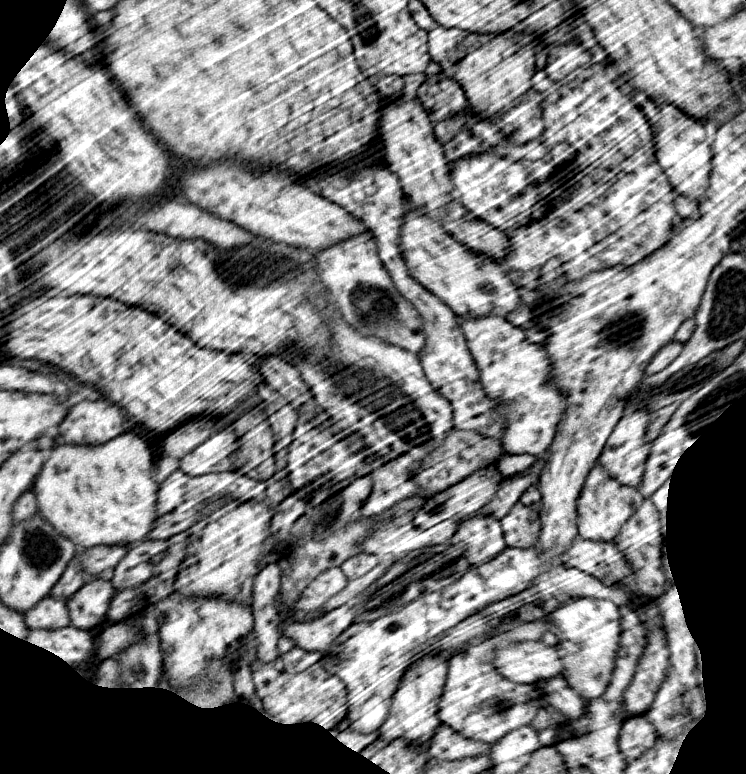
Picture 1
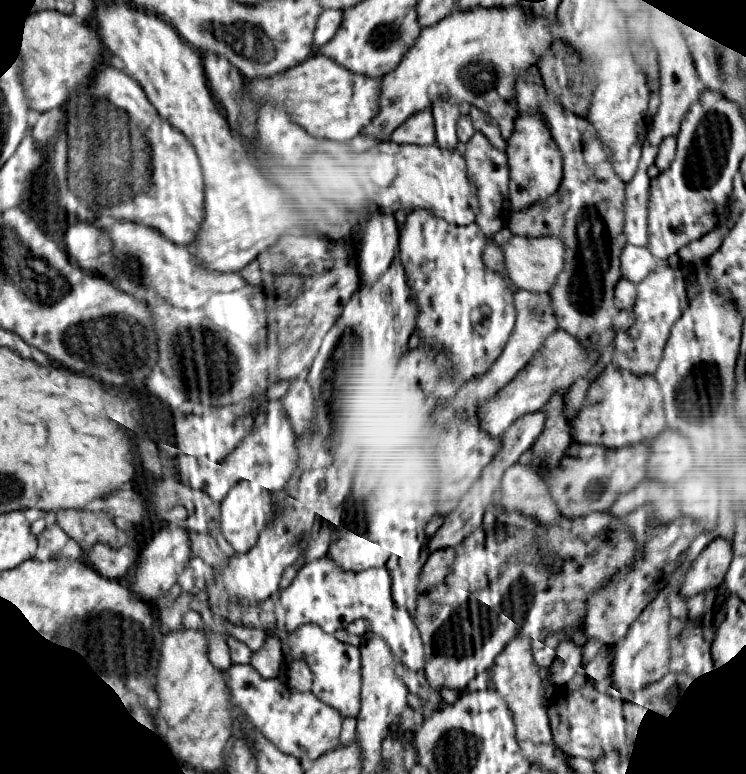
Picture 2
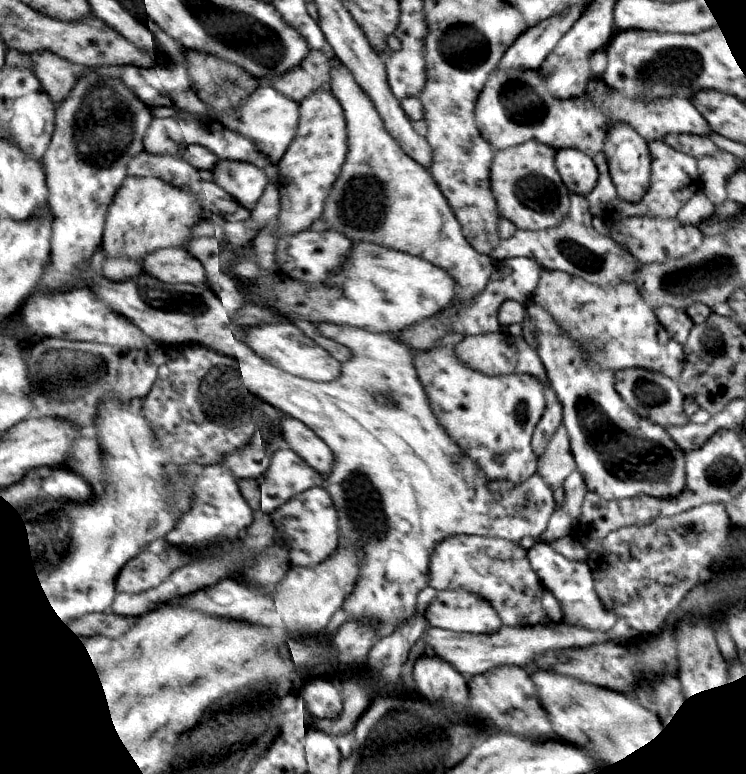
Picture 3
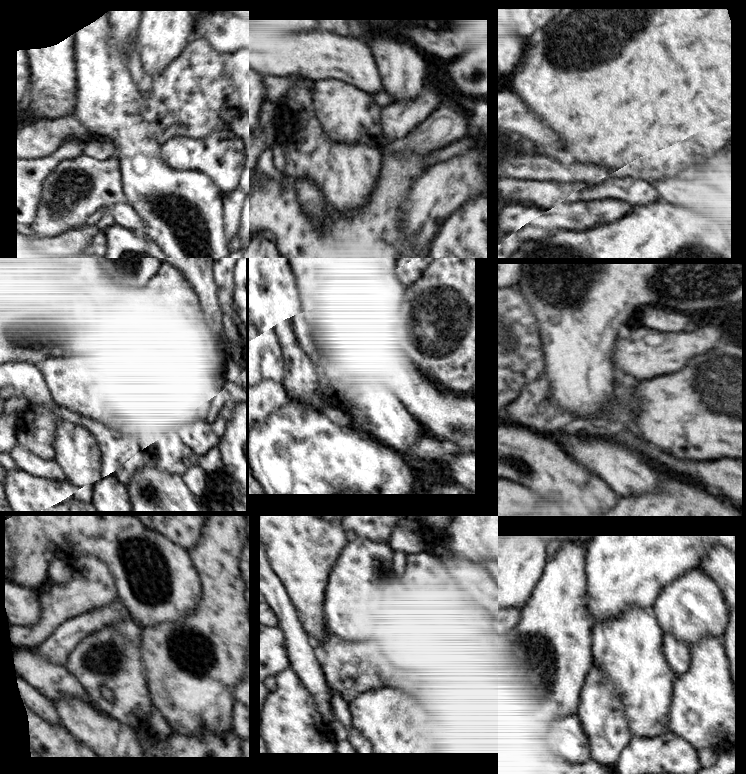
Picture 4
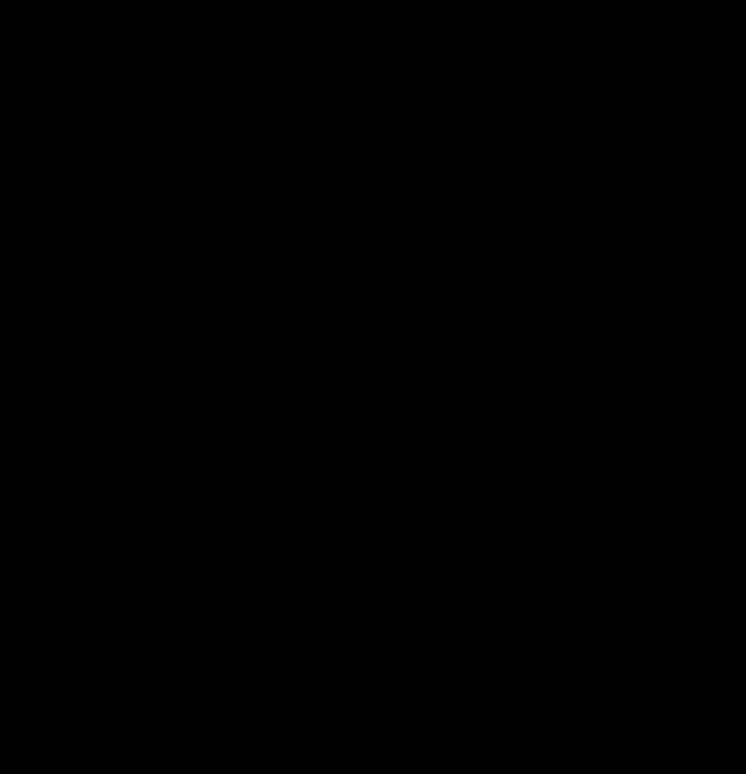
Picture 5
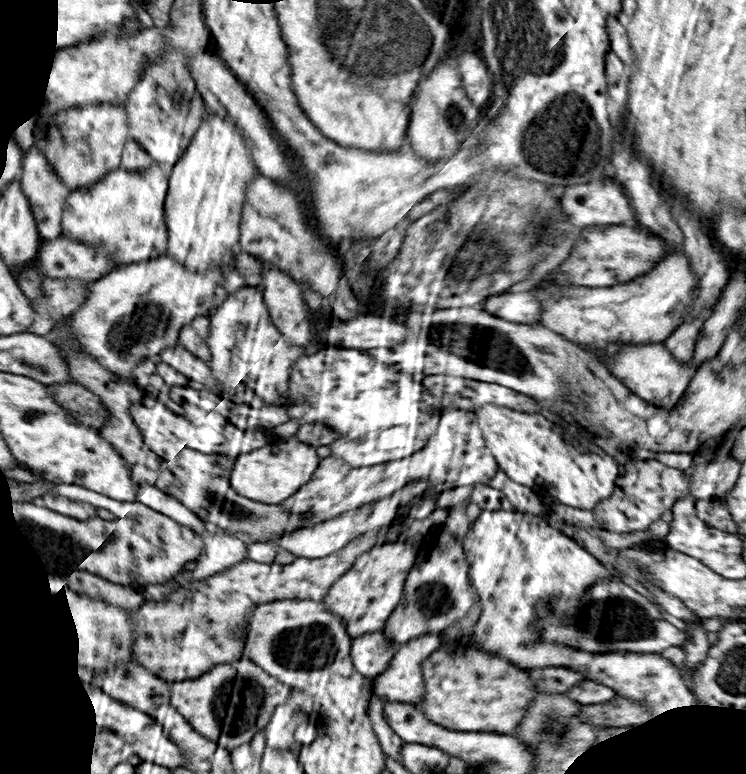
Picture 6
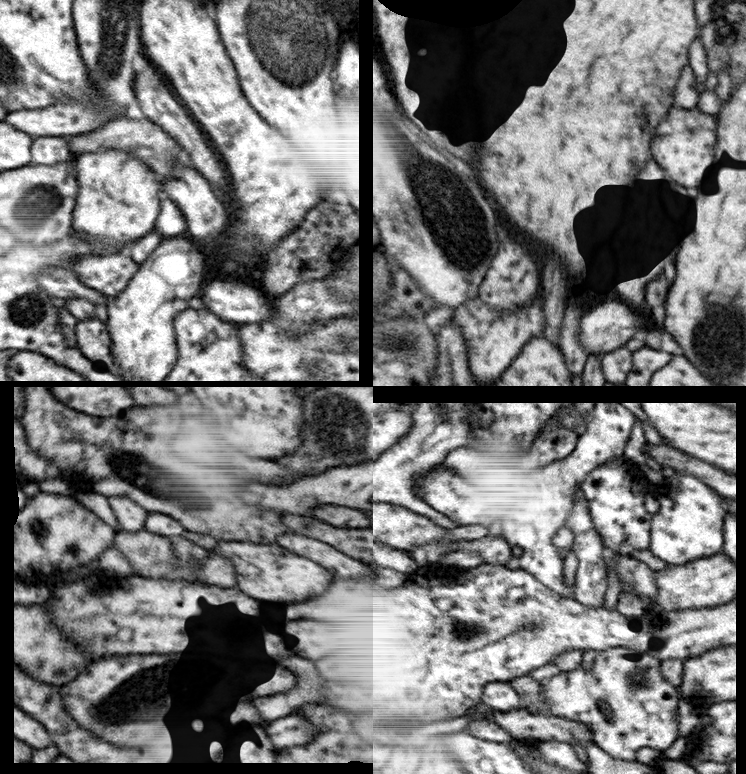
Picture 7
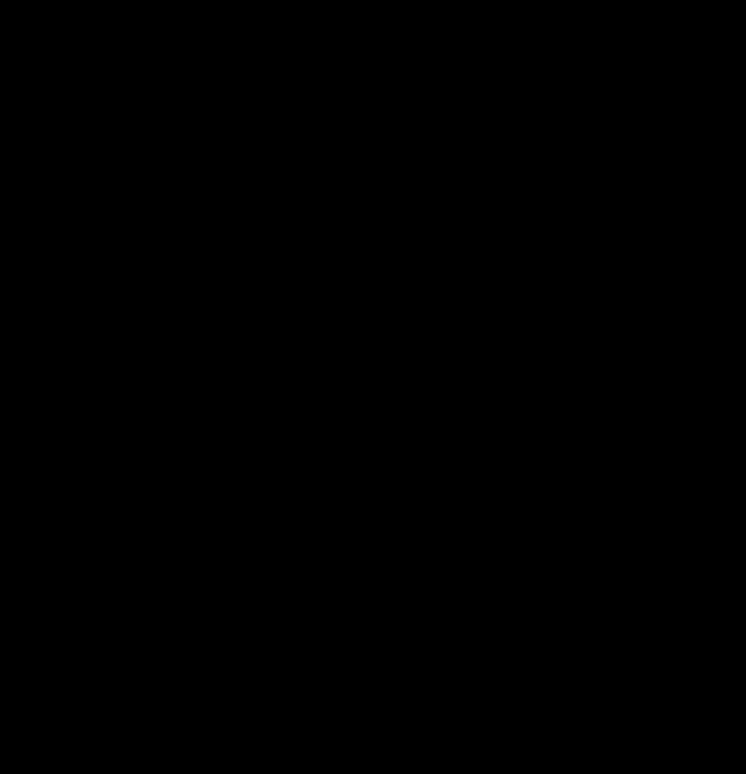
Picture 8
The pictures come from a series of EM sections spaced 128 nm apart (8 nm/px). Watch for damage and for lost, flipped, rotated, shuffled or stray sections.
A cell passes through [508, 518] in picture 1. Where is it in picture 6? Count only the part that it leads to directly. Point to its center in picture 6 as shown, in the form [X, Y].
[372, 656]

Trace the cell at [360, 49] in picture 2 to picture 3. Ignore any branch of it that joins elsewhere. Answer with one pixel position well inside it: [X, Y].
[15, 183]

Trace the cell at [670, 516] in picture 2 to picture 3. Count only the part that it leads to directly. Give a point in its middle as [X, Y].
[677, 179]

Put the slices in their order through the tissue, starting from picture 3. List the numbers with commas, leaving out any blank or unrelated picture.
3, 4, 6, 2, 7, 1

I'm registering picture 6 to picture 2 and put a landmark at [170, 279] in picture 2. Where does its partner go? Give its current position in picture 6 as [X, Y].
[477, 145]

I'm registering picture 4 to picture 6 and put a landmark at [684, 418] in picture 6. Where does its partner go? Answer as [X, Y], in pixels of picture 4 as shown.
[322, 160]

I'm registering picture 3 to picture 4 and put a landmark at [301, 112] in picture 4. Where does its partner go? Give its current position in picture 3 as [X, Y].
[511, 592]

